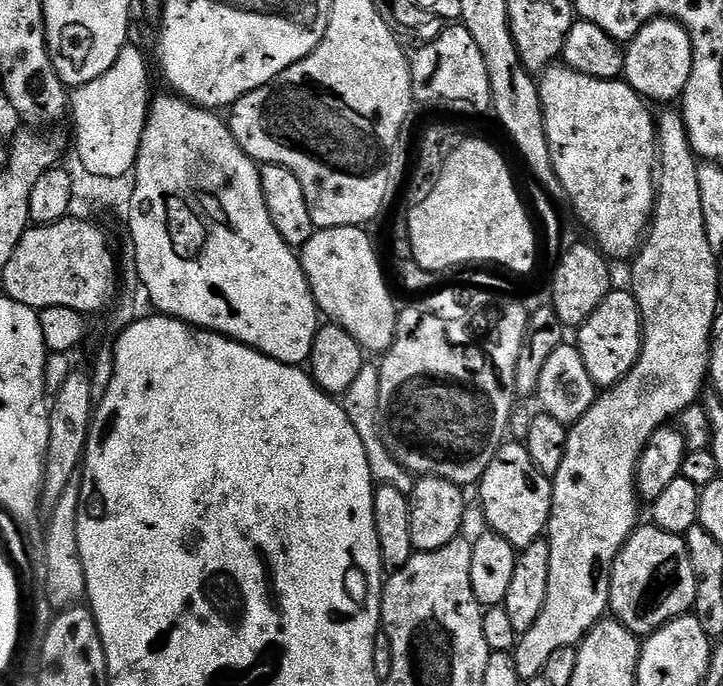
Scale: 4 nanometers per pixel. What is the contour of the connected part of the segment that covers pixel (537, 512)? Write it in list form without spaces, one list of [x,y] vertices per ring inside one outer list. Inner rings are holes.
[[[505,442],[500,445],[494,462],[490,462],[486,474],[480,479],[478,491],[480,491],[480,504],[484,507],[484,516],[488,519],[487,527],[502,538],[506,538],[506,542],[513,544],[516,549],[529,548],[535,540],[545,535],[548,519],[552,513],[552,481],[549,476],[542,474],[542,470],[538,470],[538,466],[534,466],[523,443]]]

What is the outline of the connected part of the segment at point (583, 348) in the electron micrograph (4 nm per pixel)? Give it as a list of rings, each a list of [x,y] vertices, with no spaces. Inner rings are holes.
[[[613,290],[590,314],[590,318],[578,329],[578,347],[582,362],[586,362],[586,371],[597,389],[613,388],[618,381],[634,367],[640,357],[640,345],[644,342],[644,323],[640,320],[640,307],[631,291]]]

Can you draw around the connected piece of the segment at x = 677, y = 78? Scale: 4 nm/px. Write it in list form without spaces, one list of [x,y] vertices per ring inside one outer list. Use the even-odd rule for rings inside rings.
[[[661,18],[642,26],[635,38],[627,41],[622,79],[645,101],[657,100],[664,104],[660,106],[668,106],[671,100],[679,101],[687,93],[693,66],[694,50],[690,34],[676,20]]]

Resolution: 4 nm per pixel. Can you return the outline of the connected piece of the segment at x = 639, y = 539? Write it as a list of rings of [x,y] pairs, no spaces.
[[[655,526],[637,527],[612,567],[608,606],[611,615],[637,638],[647,638],[663,624],[689,615],[696,606],[696,579],[690,550],[684,536],[675,536]]]

